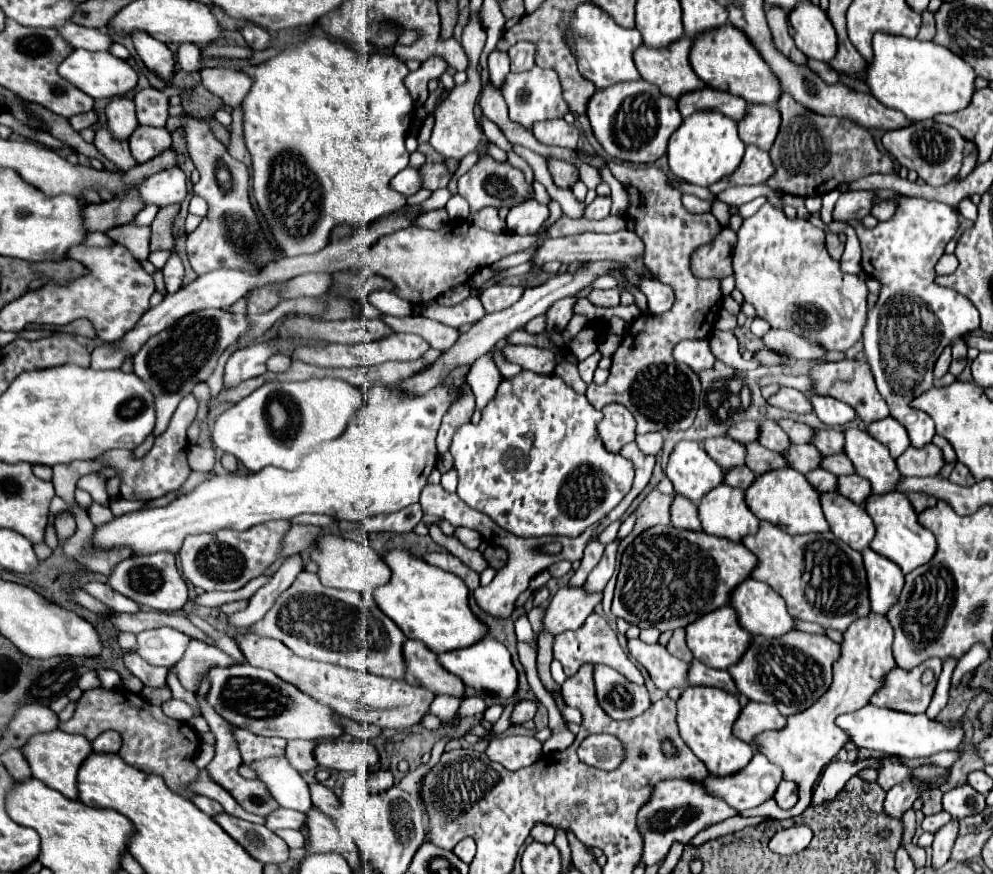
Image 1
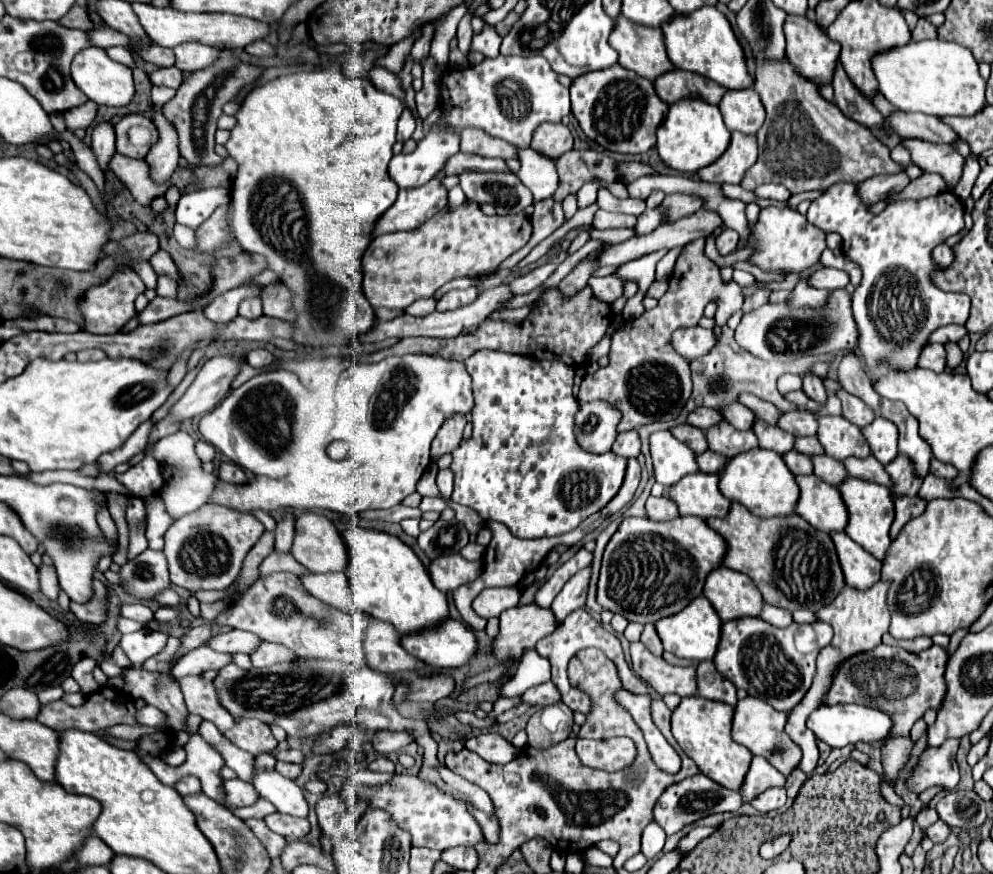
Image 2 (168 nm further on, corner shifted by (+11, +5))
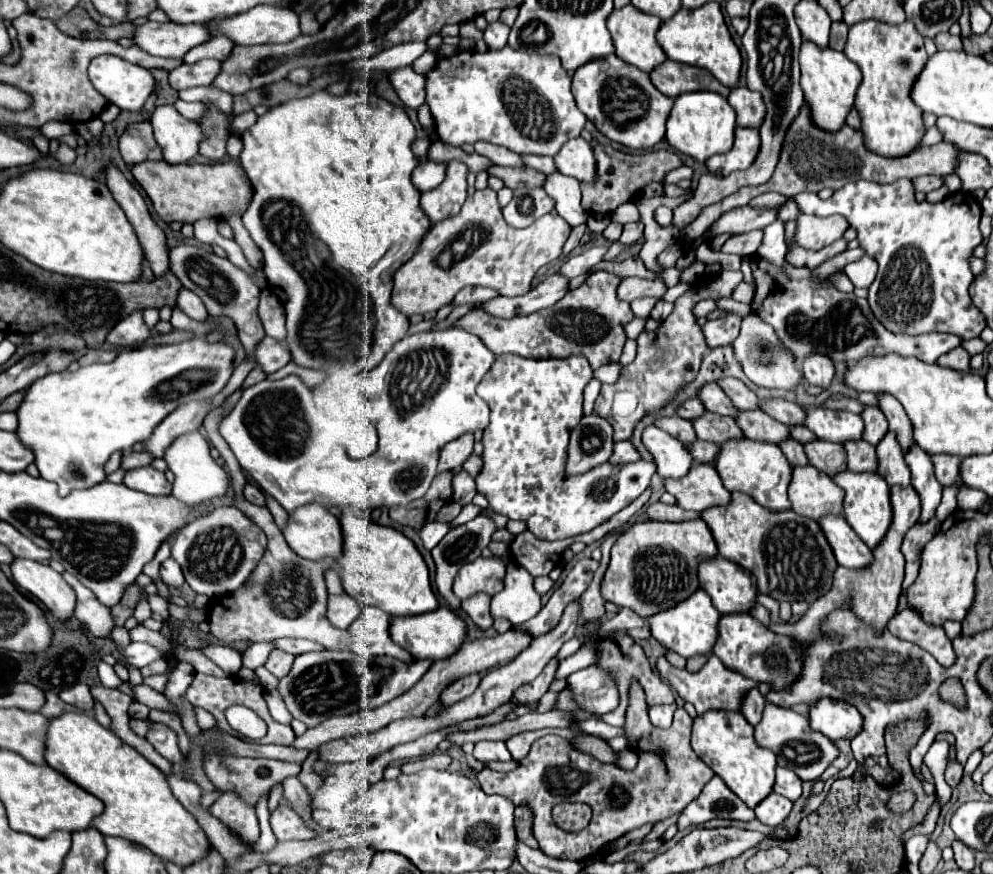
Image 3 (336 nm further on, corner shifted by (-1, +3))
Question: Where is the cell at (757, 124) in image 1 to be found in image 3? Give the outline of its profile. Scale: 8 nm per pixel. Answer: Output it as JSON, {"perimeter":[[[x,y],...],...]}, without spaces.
{"perimeter":[[[736,87],[728,95],[728,103],[736,111],[738,127],[754,127],[758,129],[766,117],[766,105],[762,93],[750,91],[748,87]]]}

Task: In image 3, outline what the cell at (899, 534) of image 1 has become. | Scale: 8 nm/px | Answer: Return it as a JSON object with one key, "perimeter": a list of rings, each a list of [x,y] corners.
{"perimeter":[[[842,471],[834,475],[834,483],[846,491],[846,497],[844,497],[846,521],[870,549],[876,549],[886,537],[892,523],[890,485],[878,473],[850,473],[850,471]]]}

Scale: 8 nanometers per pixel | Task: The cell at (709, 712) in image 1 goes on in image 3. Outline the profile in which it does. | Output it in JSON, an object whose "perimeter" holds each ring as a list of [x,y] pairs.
{"perimeter":[[[712,709],[694,719],[692,749],[694,753],[748,805],[756,807],[774,785],[776,755],[754,743],[754,729],[738,711]]]}

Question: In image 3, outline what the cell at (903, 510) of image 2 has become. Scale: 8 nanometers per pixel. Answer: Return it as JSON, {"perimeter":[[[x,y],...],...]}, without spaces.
{"perimeter":[[[936,517],[930,519],[930,523],[914,523],[906,535],[904,535],[904,543],[902,543],[902,553],[906,557],[906,579],[904,579],[904,589],[914,583],[916,575],[918,575],[918,567],[920,567],[920,553],[922,547],[934,537],[934,533],[938,531],[940,521]]]}

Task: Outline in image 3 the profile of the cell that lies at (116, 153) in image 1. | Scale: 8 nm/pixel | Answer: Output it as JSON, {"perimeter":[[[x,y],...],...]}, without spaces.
{"perimeter":[[[144,161],[136,163],[132,167],[134,179],[140,183],[140,187],[150,197],[154,211],[164,219],[170,221],[182,221],[182,223],[194,223],[202,217],[218,217],[224,219],[226,215],[240,211],[248,207],[248,201],[252,197],[252,189],[248,181],[242,177],[242,169],[234,161],[226,163],[214,163],[214,165],[168,165],[166,161]]]}

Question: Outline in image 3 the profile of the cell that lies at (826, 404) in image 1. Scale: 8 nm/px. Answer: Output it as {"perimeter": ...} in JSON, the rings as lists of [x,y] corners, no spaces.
{"perimeter":[[[810,355],[810,359],[802,363],[802,371],[810,385],[818,385],[822,389],[828,389],[832,385],[834,365],[830,359],[826,359],[826,355]]]}

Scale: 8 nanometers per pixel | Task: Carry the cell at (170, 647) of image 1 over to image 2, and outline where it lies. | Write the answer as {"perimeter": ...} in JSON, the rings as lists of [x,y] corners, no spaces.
{"perimeter":[[[140,629],[136,633],[128,633],[122,635],[120,639],[120,647],[126,653],[126,657],[134,663],[134,665],[142,665],[142,661],[154,657],[158,651],[162,651],[162,647],[166,645],[166,635],[160,631],[150,631],[150,629]]]}

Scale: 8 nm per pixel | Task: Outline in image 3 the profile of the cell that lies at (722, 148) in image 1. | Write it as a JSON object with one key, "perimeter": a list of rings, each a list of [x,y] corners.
{"perimeter":[[[694,91],[680,95],[674,101],[672,113],[666,123],[666,139],[682,155],[692,157],[698,163],[706,163],[710,155],[720,155],[728,153],[734,145],[734,129],[736,129],[736,119],[734,119],[734,109],[728,105],[728,101],[710,91]]]}

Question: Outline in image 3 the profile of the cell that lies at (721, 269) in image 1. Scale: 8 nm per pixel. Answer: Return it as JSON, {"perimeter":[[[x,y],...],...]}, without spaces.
{"perimeter":[[[750,231],[746,235],[734,235],[722,245],[722,253],[736,253],[736,255],[754,255],[762,241],[762,231]]]}

